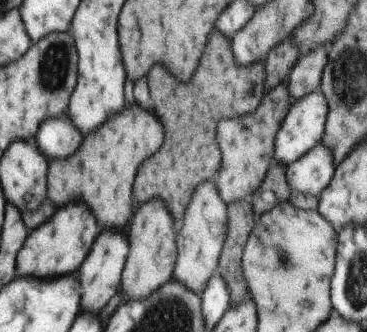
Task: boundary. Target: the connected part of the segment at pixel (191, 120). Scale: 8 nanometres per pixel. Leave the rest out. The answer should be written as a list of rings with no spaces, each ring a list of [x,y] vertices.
[[[224,34],[212,36],[212,44],[203,52],[198,70],[191,80],[180,82],[170,76],[164,68],[156,68],[152,76],[148,76],[148,90],[152,94],[152,110],[159,117],[164,128],[164,140],[152,160],[140,168],[140,176],[136,176],[136,202],[146,200],[162,200],[168,212],[175,218],[181,218],[194,195],[195,187],[204,180],[215,180],[215,175],[222,162],[219,152],[219,141],[216,132],[223,119],[235,118],[254,112],[264,98],[264,79],[266,69],[263,60],[256,60],[248,66],[236,64],[231,51],[231,40]]]

